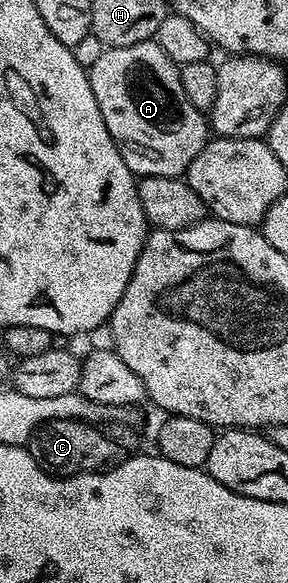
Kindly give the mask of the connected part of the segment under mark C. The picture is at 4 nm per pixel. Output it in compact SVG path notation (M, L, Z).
M48 420L32 431L27 449L40 468L62 476L76 476L80 472L102 472L125 459L126 452L120 441L99 432L97 425L82 420Z

